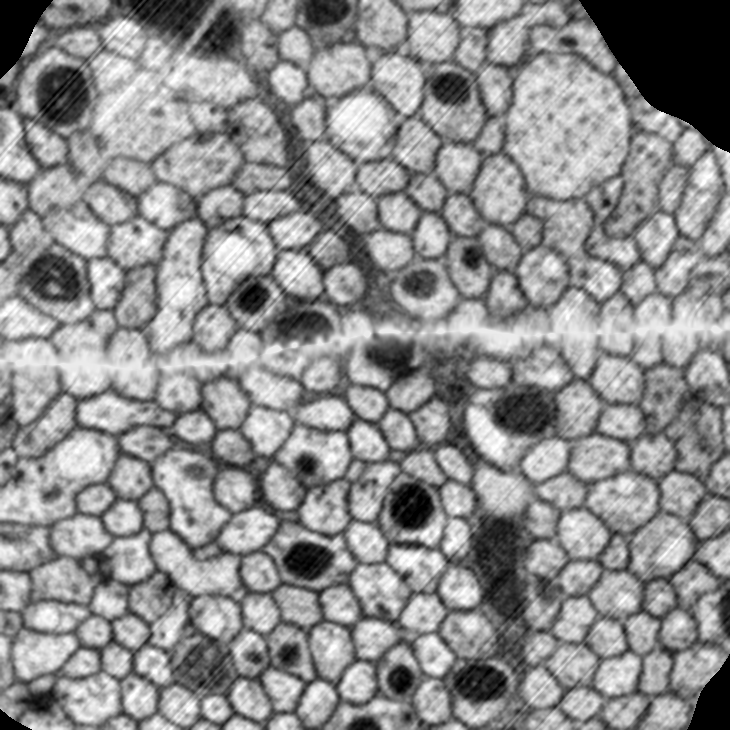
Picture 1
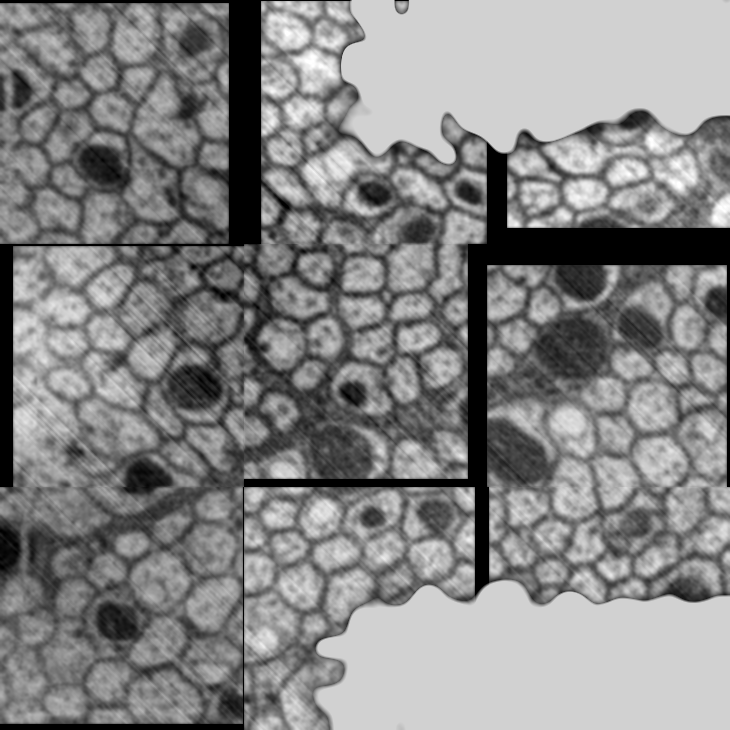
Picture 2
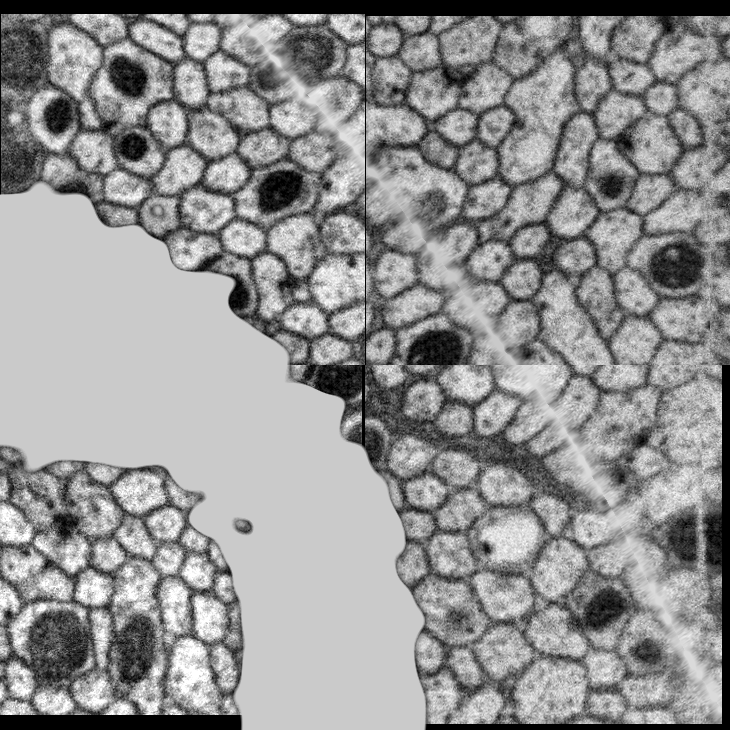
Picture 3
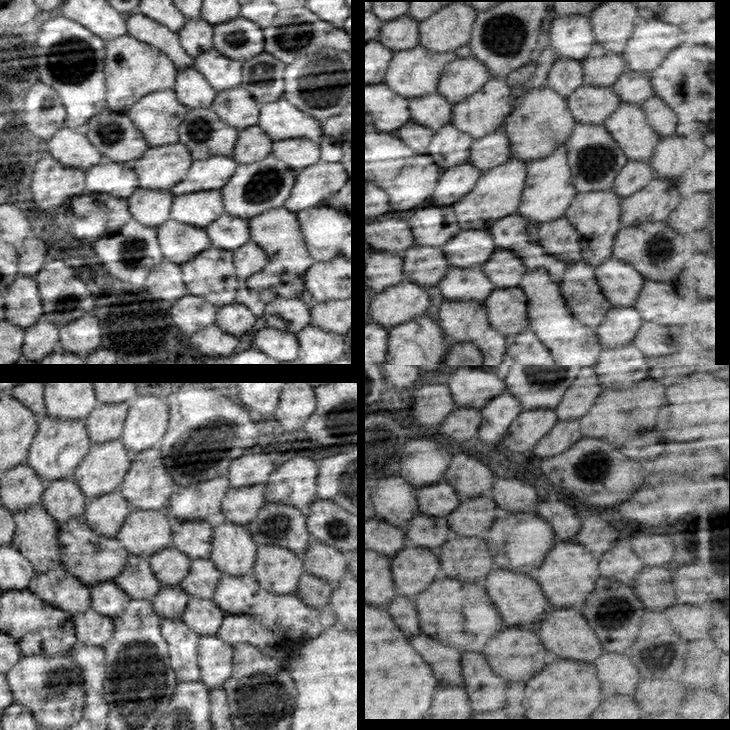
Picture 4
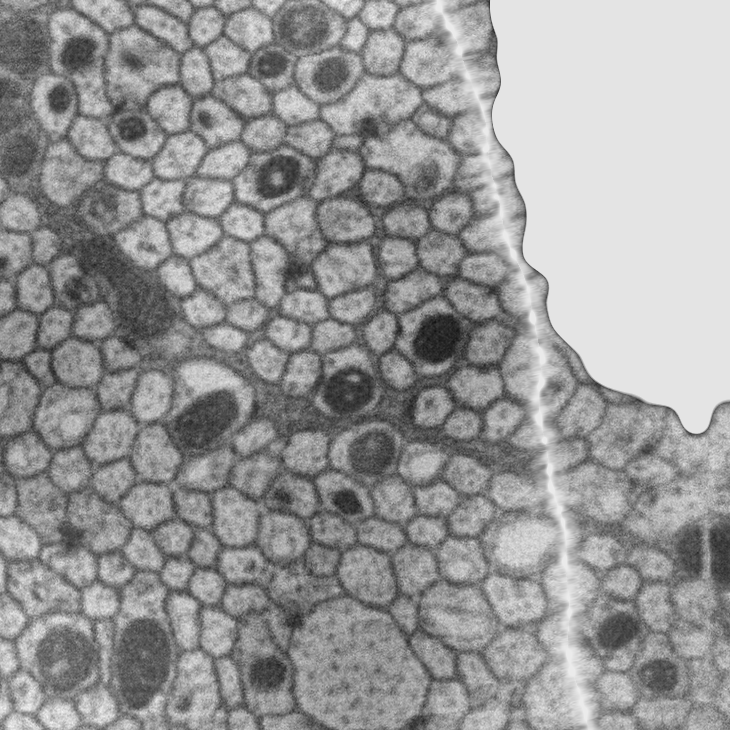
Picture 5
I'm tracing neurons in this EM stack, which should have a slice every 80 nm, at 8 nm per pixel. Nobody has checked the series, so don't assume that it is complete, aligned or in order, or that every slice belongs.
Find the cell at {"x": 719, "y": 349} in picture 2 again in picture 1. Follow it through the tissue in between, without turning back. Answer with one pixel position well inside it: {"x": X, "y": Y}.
{"x": 607, "y": 638}

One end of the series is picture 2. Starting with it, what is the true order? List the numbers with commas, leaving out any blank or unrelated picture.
2, 4, 5, 3, 1

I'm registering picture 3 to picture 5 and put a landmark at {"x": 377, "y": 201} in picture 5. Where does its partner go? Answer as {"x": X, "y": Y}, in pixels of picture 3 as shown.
{"x": 376, "y": 218}

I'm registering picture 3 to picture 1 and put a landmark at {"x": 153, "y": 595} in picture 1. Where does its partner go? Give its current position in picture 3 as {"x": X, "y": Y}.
{"x": 391, "y": 81}

